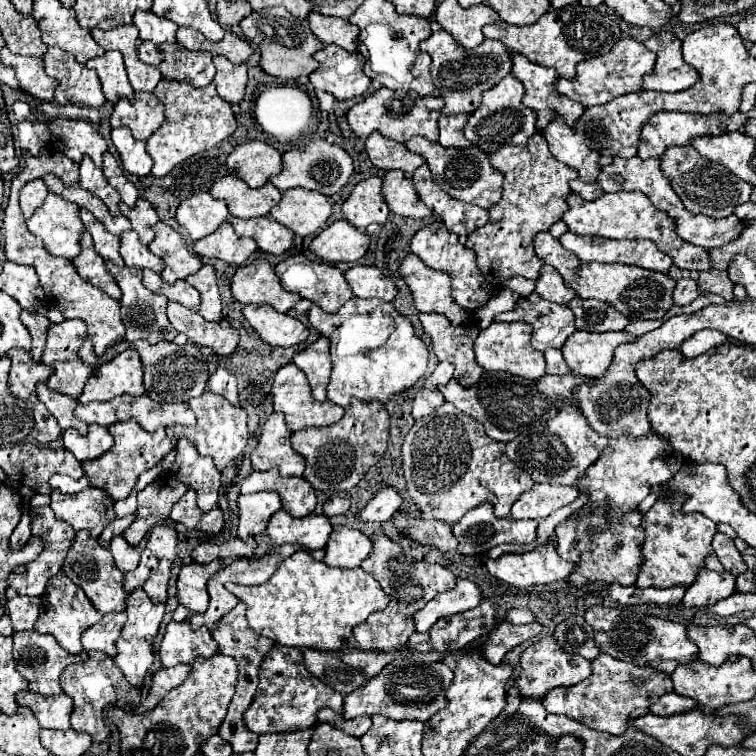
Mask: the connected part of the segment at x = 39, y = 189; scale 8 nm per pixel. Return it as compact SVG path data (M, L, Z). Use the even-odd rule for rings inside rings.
M31 180L27 182L23 188L21 188L21 210L23 210L23 216L25 218L31 218L31 214L43 204L45 196L49 194L47 186L43 180Z

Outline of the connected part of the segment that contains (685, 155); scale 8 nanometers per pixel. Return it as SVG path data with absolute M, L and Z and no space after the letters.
M671 146L671 150L665 150L661 158L661 170L689 212L705 214L711 218L725 218L733 214L735 206L749 202L753 188L749 182L731 174L725 166L699 156L693 146Z

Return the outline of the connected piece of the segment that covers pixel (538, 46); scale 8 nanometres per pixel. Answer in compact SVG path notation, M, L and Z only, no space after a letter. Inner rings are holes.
M575 4L573 8L549 10L531 26L511 26L499 20L485 26L483 36L503 42L511 52L519 52L535 64L555 68L561 78L573 78L577 62L591 56L607 54L621 40L621 28L617 22L617 14L609 6L601 4L597 8L583 8Z

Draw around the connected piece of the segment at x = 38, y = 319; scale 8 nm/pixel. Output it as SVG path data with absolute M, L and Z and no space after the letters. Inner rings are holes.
M23 310L21 312L21 322L27 326L31 338L33 338L33 344L31 344L31 356L35 362L41 360L41 352L45 348L45 338L47 338L47 328L49 328L49 320L43 316L43 314L37 314L37 312L29 312L29 310Z

